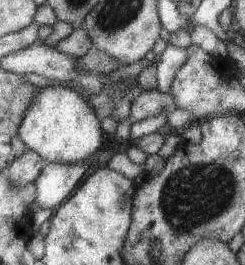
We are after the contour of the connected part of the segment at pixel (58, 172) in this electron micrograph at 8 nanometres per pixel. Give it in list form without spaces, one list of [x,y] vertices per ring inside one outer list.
[[[90,158],[68,164],[45,162],[33,182],[37,190],[35,200],[42,209],[55,209],[65,201],[84,178],[89,163]]]

